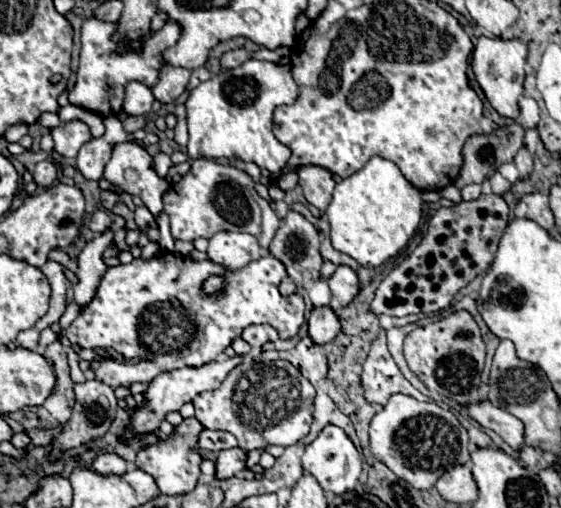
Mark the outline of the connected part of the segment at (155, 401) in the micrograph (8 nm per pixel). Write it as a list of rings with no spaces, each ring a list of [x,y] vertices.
[[[233,356],[233,358],[225,358],[225,360],[213,360],[213,362],[207,362],[199,368],[181,368],[181,370],[171,370],[171,372],[163,372],[159,374],[147,388],[145,396],[147,400],[143,402],[143,406],[139,410],[135,410],[131,414],[131,426],[127,428],[127,434],[125,438],[129,436],[135,436],[135,434],[143,434],[143,432],[153,432],[159,428],[161,420],[165,418],[167,412],[173,412],[173,410],[181,410],[181,406],[185,402],[191,402],[197,394],[201,394],[203,390],[215,390],[219,388],[219,384],[227,378],[227,374],[243,362],[243,356]]]

